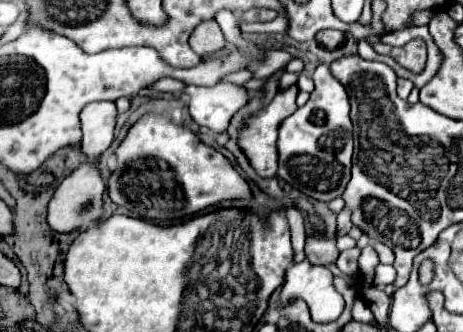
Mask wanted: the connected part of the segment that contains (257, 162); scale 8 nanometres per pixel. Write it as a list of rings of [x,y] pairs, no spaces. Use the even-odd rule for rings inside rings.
[[[292,84],[286,90],[278,90],[274,100],[266,106],[260,108],[256,114],[248,116],[242,126],[240,126],[240,138],[238,138],[238,148],[248,156],[248,162],[252,164],[252,168],[256,170],[256,174],[260,178],[274,178],[276,176],[276,168],[278,168],[278,152],[276,152],[276,136],[278,136],[278,128],[282,124],[284,118],[288,118],[290,114],[296,112],[296,94],[298,94],[298,86]]]

